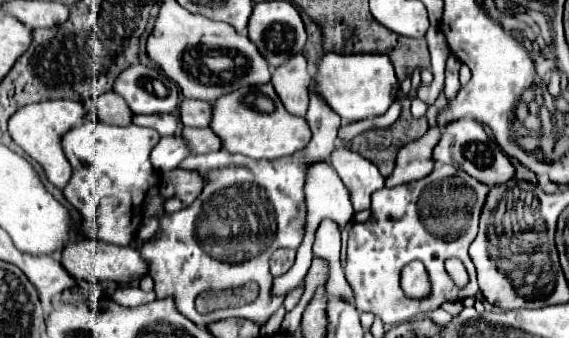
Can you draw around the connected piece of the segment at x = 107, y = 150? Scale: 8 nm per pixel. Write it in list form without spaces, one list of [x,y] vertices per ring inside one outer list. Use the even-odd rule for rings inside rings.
[[[84,118],[84,121],[61,136],[63,152],[73,170],[63,196],[83,216],[79,236],[127,246],[135,240],[143,220],[141,206],[147,188],[161,180],[149,162],[149,152],[161,136],[151,128],[139,128],[135,124],[113,126],[97,120]]]

